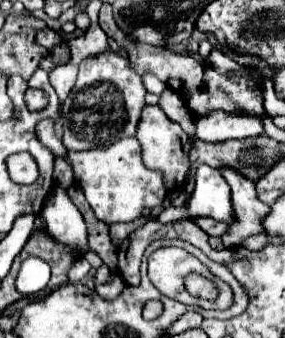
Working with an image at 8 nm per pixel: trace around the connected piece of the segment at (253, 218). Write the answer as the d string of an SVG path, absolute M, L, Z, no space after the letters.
M218 168L222 172L222 178L228 182L232 190L232 208L234 208L234 224L230 226L228 234L222 236L226 248L240 246L240 240L262 232L262 218L268 212L268 206L262 204L256 196L254 182L246 180L246 176L240 176L240 172L234 172L234 168Z

